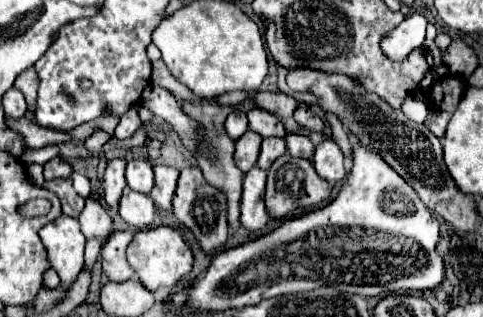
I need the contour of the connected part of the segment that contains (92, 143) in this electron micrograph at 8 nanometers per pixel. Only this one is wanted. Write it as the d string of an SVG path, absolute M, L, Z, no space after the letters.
M95 132L91 138L87 138L85 142L87 142L87 148L95 154L95 158L99 159L99 165L98 165L98 178L102 180L105 168L107 166L107 160L105 157L105 154L102 152L103 145L109 140L109 136L105 134L105 132Z

